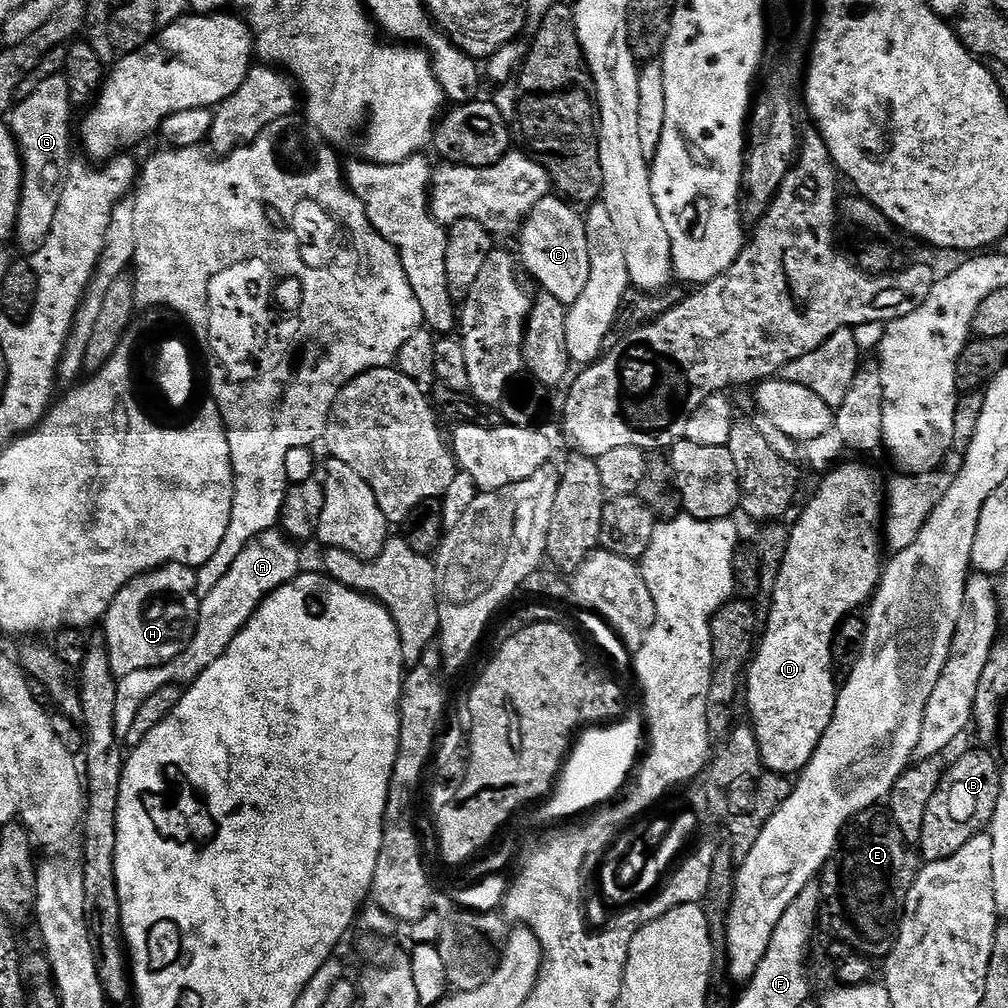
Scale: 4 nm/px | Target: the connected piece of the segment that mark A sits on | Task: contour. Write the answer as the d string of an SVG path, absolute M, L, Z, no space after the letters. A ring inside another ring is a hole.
M280 530L263 532L258 539L251 540L246 550L242 550L242 554L234 558L234 566L226 570L222 582L218 582L218 586L214 586L210 594L202 597L200 618L196 621L192 640L184 652L178 654L178 658L157 668L134 670L134 674L119 677L116 686L118 702L114 702L114 730L117 736L122 738L130 734L130 726L134 723L138 710L142 710L142 702L146 702L150 694L162 690L162 686L171 684L187 686L204 673L206 666L222 658L226 646L230 646L233 638L243 630L246 622L256 613L263 600L271 592L300 575L302 565L300 565L300 552L296 548L299 547Z

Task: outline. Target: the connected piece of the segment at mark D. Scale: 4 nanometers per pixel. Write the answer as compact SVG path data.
M844 464L833 467L831 470L823 473L824 481L816 488L816 493L808 500L808 505L800 512L800 517L796 520L796 525L791 525L788 533L788 545L786 546L786 554L784 561L780 567L780 572L774 577L776 584L772 588L772 609L768 612L768 625L763 625L762 636L764 632L764 641L759 641L758 647L755 649L754 655L751 657L750 663L746 668L746 680L748 676L748 712L752 729L756 731L756 748L760 751L762 762L770 770L774 770L779 776L789 778L795 777L804 771L804 768L810 762L810 758L814 754L814 750L818 746L818 742L824 737L824 731L830 726L832 715L836 709L836 698L838 695L838 684L834 679L832 671L832 639L838 631L840 625L845 619L853 615L857 611L856 607L867 605L872 597L876 595L876 586L880 582L882 575L882 559L880 560L880 548L882 552L882 540L878 535L878 528L872 525L872 499L876 495L881 495L882 480L876 477L876 472L872 468L867 468L864 464Z

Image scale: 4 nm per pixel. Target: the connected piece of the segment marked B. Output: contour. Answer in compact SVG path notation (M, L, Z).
M988 750L980 751L984 752L968 751L945 767L940 789L934 798L930 798L930 806L926 806L926 818L922 822L918 847L925 861L950 858L950 854L960 850L966 842L970 842L970 838L981 835L991 825L1000 793L1002 768L996 765Z

